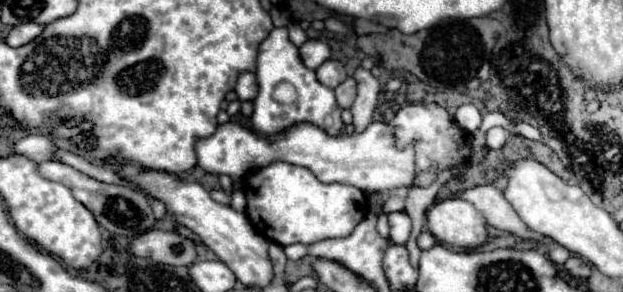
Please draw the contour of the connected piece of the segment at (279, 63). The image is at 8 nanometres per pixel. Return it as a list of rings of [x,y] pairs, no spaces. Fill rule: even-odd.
[[[274,28],[268,34],[268,38],[260,44],[258,58],[256,58],[256,80],[258,80],[258,94],[252,100],[254,110],[252,110],[252,116],[250,116],[250,128],[256,134],[266,134],[268,138],[274,138],[274,136],[290,130],[292,126],[304,124],[304,122],[322,128],[330,136],[340,134],[344,124],[340,120],[342,110],[336,102],[336,92],[328,86],[320,84],[318,78],[316,78],[316,72],[302,64],[298,48],[290,42],[286,28]],[[280,82],[288,82],[296,88],[296,92],[298,92],[296,102],[280,104],[272,98],[272,92],[274,92],[276,84],[280,84]]]

